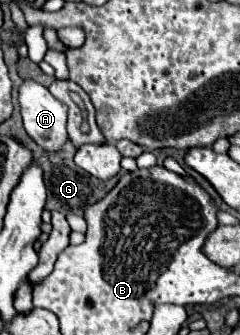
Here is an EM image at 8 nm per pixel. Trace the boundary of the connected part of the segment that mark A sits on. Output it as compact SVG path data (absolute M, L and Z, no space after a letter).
M24 80L20 86L20 108L28 136L44 152L60 152L68 140L68 106L56 100L48 88L34 80Z

